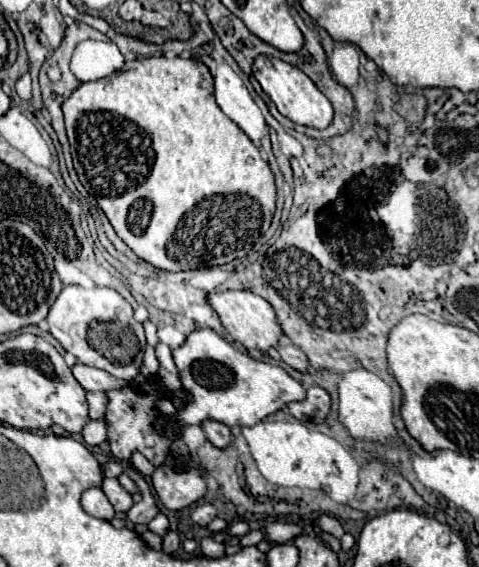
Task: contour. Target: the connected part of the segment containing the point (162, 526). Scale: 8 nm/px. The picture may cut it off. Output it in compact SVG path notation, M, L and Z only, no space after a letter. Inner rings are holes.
M157 514L157 516L149 522L149 530L155 532L155 534L159 534L159 536L165 536L167 530L169 530L169 520L167 520L167 516L165 516L165 514Z

